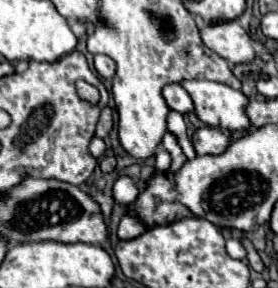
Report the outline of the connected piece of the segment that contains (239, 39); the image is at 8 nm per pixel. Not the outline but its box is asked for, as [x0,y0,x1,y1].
[199,20,255,64]

